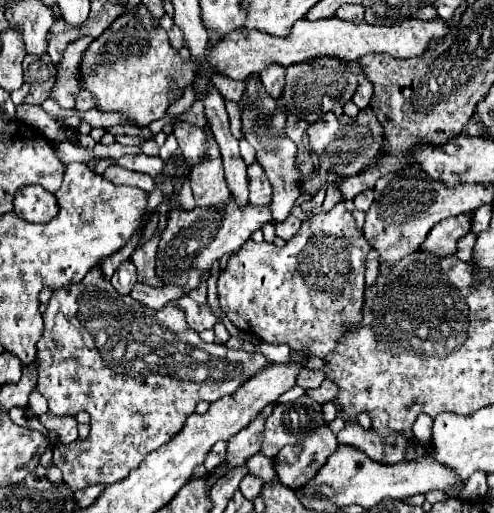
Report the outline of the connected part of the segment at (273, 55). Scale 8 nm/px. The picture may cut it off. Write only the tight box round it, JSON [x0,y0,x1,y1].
[204,17,448,79]

